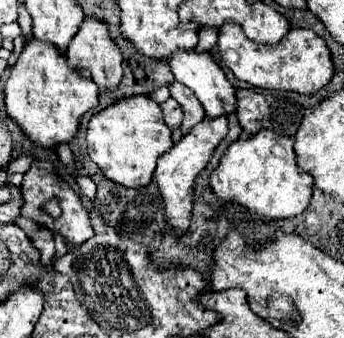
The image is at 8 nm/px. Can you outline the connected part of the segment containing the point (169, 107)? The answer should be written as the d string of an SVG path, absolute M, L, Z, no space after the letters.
M168 99L166 103L160 105L162 111L164 111L164 123L174 129L174 127L180 127L182 123L182 107L174 101L174 99Z

